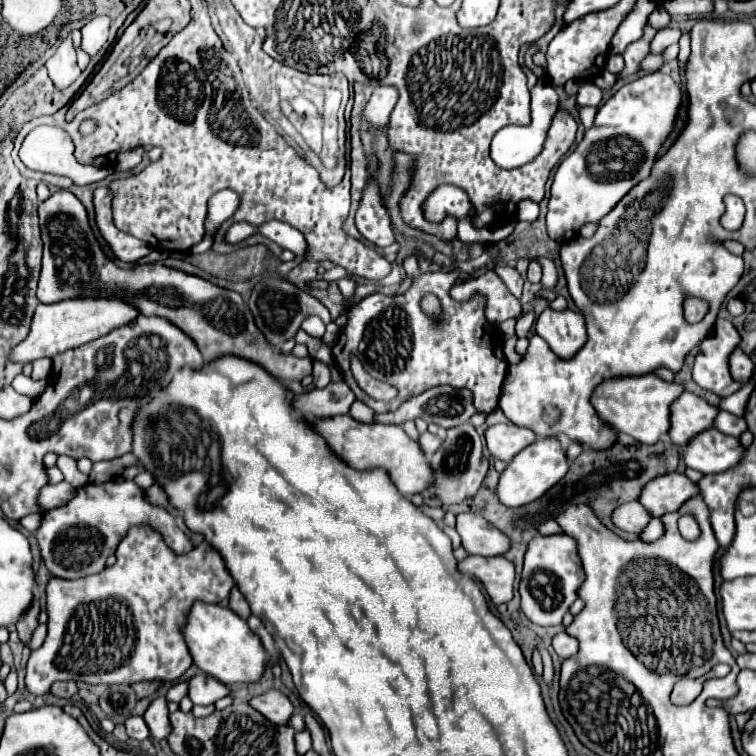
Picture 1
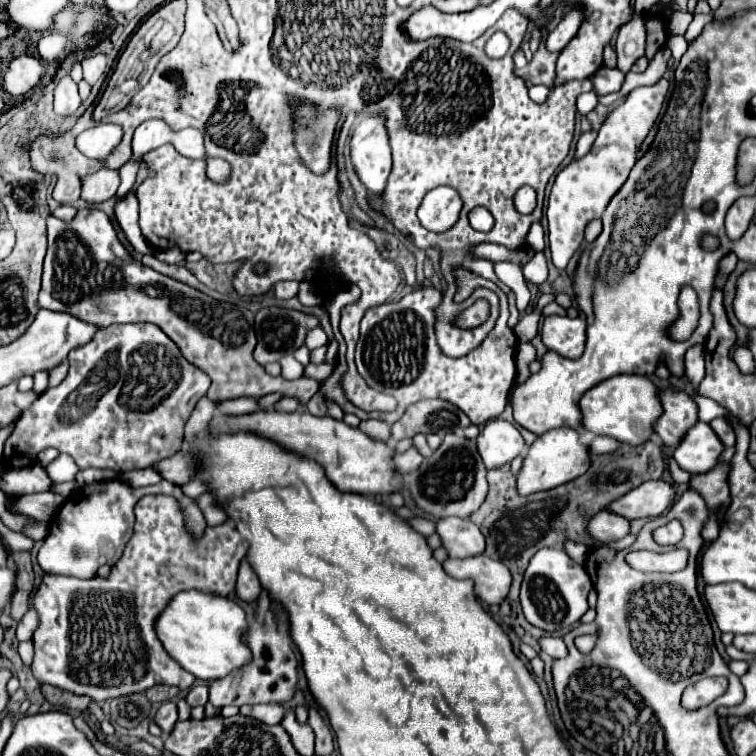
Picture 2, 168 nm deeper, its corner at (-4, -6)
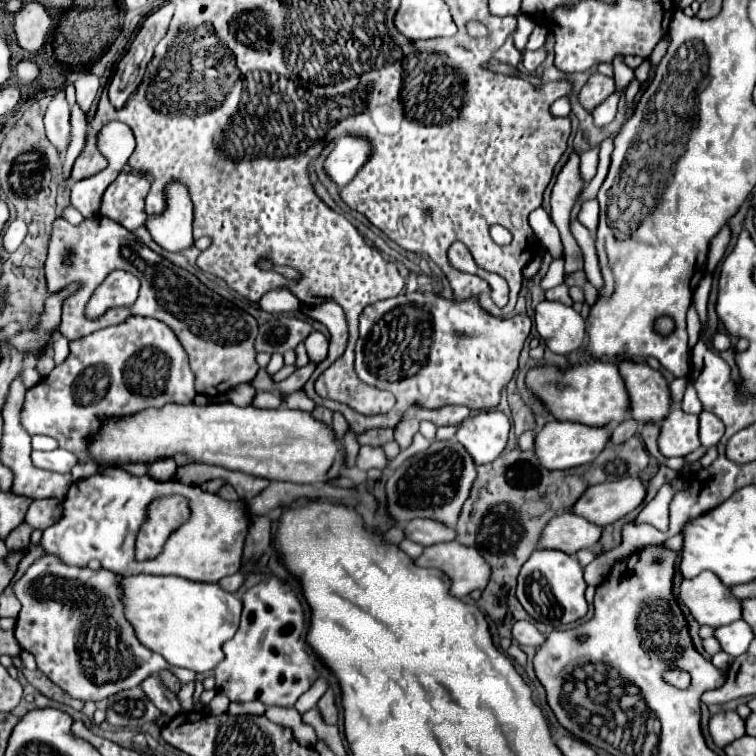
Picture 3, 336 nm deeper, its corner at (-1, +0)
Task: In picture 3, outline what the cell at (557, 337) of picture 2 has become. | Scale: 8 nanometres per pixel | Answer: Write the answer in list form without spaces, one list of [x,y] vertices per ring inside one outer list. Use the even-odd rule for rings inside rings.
[[[539,302],[535,308],[535,326],[545,346],[555,354],[567,356],[583,346],[585,320],[561,302]]]

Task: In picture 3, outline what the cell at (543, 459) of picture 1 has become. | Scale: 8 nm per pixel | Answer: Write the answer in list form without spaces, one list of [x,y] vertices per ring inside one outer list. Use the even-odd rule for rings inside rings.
[[[547,422],[543,430],[535,436],[535,454],[541,462],[541,466],[549,470],[565,470],[565,468],[575,468],[581,464],[591,462],[593,458],[599,456],[599,452],[607,446],[611,438],[611,428],[609,426],[579,426],[577,422]]]

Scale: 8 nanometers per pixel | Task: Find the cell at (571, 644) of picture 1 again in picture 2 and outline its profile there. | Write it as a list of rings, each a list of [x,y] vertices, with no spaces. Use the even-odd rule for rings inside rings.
[[[546,636],[540,638],[540,648],[550,654],[552,658],[564,658],[566,656],[566,644],[560,636]]]

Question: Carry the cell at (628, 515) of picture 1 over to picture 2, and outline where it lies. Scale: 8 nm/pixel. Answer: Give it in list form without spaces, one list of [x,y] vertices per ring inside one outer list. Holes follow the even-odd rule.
[[[602,510],[590,520],[588,530],[600,542],[614,542],[630,534],[630,520],[622,520],[622,516]]]

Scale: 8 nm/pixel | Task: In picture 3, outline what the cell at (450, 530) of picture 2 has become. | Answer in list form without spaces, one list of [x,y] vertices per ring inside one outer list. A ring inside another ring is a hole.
[[[415,518],[415,520],[407,522],[403,532],[405,532],[405,538],[409,538],[421,546],[431,546],[437,542],[449,542],[455,538],[453,528],[447,528],[439,522],[423,520],[423,518]]]

